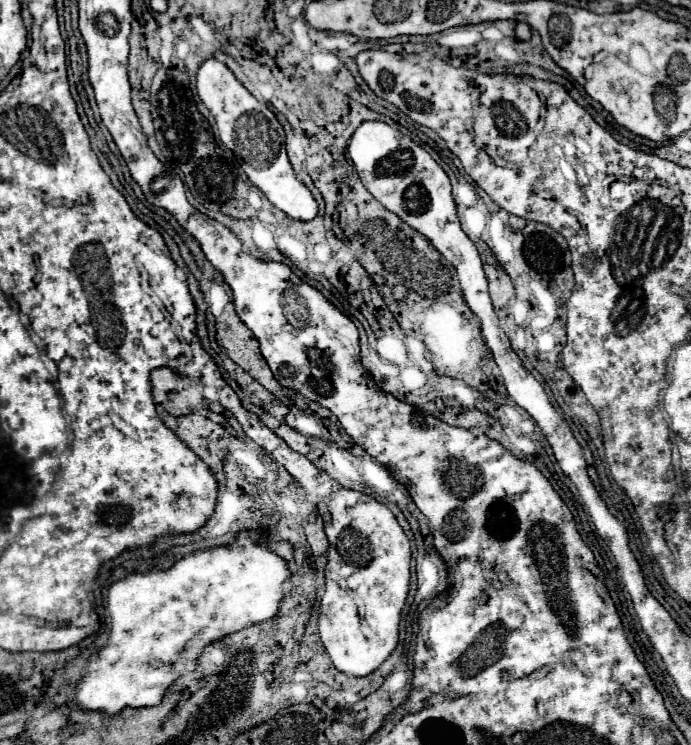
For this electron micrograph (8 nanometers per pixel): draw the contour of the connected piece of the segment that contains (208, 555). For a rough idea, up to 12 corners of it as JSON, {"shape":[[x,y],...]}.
{"shape":[[256,532],[112,584],[76,702],[156,706],[206,644],[276,616]]}

